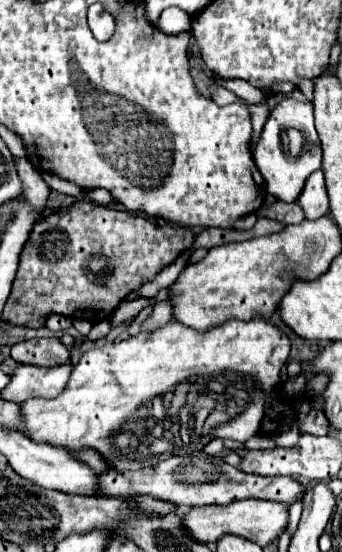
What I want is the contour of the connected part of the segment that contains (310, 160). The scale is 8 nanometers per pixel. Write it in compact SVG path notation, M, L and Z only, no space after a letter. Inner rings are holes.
M293 97L281 99L275 105L275 109L271 111L271 115L261 131L261 137L255 145L253 157L255 157L255 163L265 179L269 195L273 195L285 203L295 203L295 199L299 199L299 191L303 191L303 183L307 181L307 177L313 171L321 169L321 143L319 143L319 137L317 137L317 131L313 125L313 103L311 101L297 101ZM287 129L299 129L303 133L305 147L299 157L289 157Z

